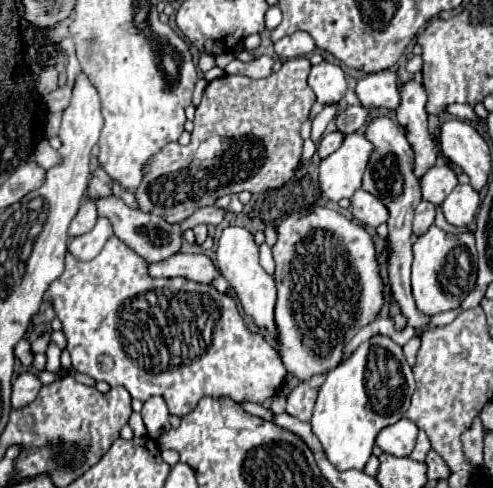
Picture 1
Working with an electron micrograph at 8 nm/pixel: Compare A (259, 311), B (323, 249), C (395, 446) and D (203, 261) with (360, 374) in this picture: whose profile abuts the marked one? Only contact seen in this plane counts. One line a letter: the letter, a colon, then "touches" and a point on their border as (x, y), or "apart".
A: apart
B: touches (336, 366)
C: touches (386, 427)
D: apart

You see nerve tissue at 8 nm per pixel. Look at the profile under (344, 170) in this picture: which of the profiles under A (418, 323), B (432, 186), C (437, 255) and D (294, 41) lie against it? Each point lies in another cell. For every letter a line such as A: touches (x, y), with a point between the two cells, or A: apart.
A: touches (369, 157)
B: apart
C: apart
D: apart

